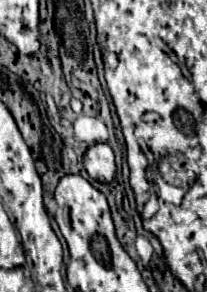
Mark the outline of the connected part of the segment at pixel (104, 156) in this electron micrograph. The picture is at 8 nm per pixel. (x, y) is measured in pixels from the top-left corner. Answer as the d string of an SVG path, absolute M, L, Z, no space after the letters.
M98 143L84 153L84 167L94 181L112 183L116 177L116 161L110 145Z

